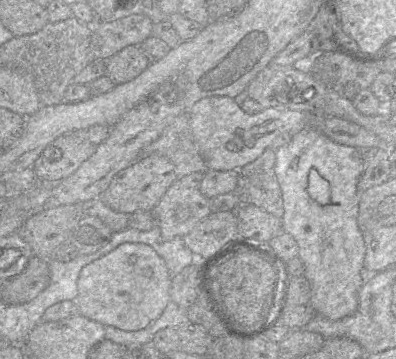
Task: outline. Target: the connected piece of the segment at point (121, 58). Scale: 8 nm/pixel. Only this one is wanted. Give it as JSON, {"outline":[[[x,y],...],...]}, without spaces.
{"outline":[[[130,45],[106,60],[106,75],[115,84],[122,84],[140,75],[149,60],[137,45]]]}

